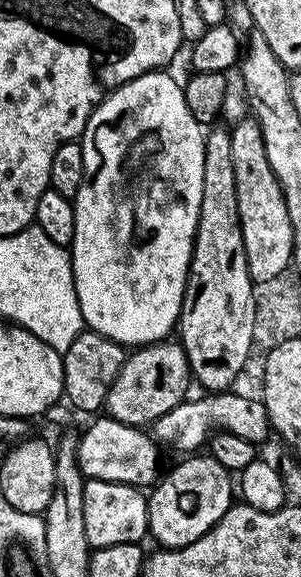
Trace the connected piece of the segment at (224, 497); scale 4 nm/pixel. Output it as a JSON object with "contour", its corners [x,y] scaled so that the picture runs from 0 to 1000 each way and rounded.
{"contour":[[[648,785],[598,795],[608,797],[558,823],[551,818],[488,858],[488,917],[498,932],[515,932],[542,951],[611,948],[654,938],[654,931],[681,931],[774,877],[771,818],[744,813],[694,785]]]}

